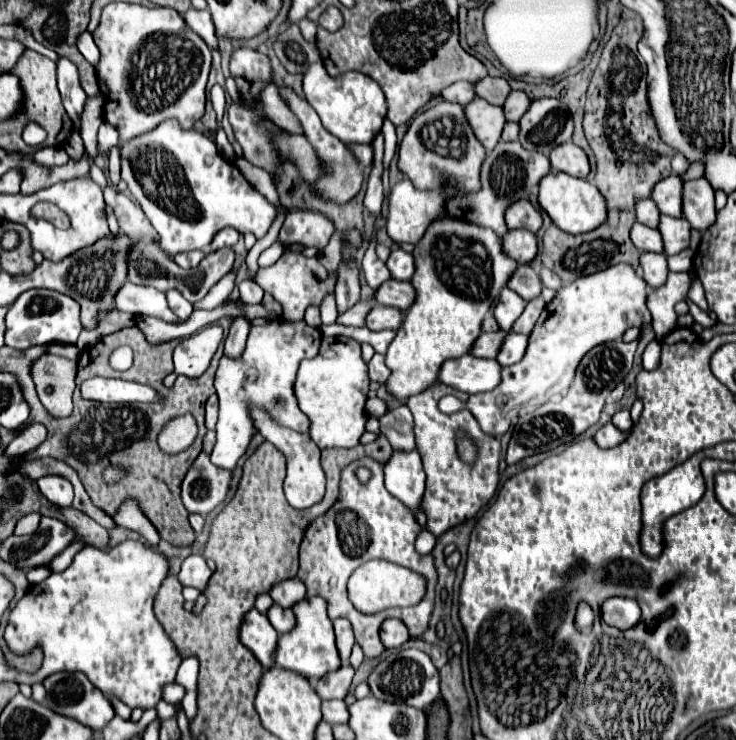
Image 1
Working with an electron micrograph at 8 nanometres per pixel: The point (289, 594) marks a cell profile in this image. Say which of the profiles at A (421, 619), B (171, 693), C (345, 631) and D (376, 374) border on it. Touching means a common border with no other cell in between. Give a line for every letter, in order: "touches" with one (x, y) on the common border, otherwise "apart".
A: touches (304, 585)
B: apart
C: apart
D: apart

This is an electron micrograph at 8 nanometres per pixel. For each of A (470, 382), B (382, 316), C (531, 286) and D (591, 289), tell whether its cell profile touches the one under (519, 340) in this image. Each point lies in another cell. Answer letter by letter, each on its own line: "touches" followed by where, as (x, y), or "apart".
A: touches (499, 362)
B: apart
C: apart
D: touches (523, 356)

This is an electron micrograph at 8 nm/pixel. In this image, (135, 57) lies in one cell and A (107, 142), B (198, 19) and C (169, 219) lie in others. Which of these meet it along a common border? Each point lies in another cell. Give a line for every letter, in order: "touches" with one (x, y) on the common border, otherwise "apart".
A: touches (115, 127)
B: touches (196, 33)
C: touches (156, 127)

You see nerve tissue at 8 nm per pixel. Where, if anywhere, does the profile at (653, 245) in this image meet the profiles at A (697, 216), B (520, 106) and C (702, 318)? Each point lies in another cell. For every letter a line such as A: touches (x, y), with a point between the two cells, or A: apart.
A: apart
B: apart
C: apart

